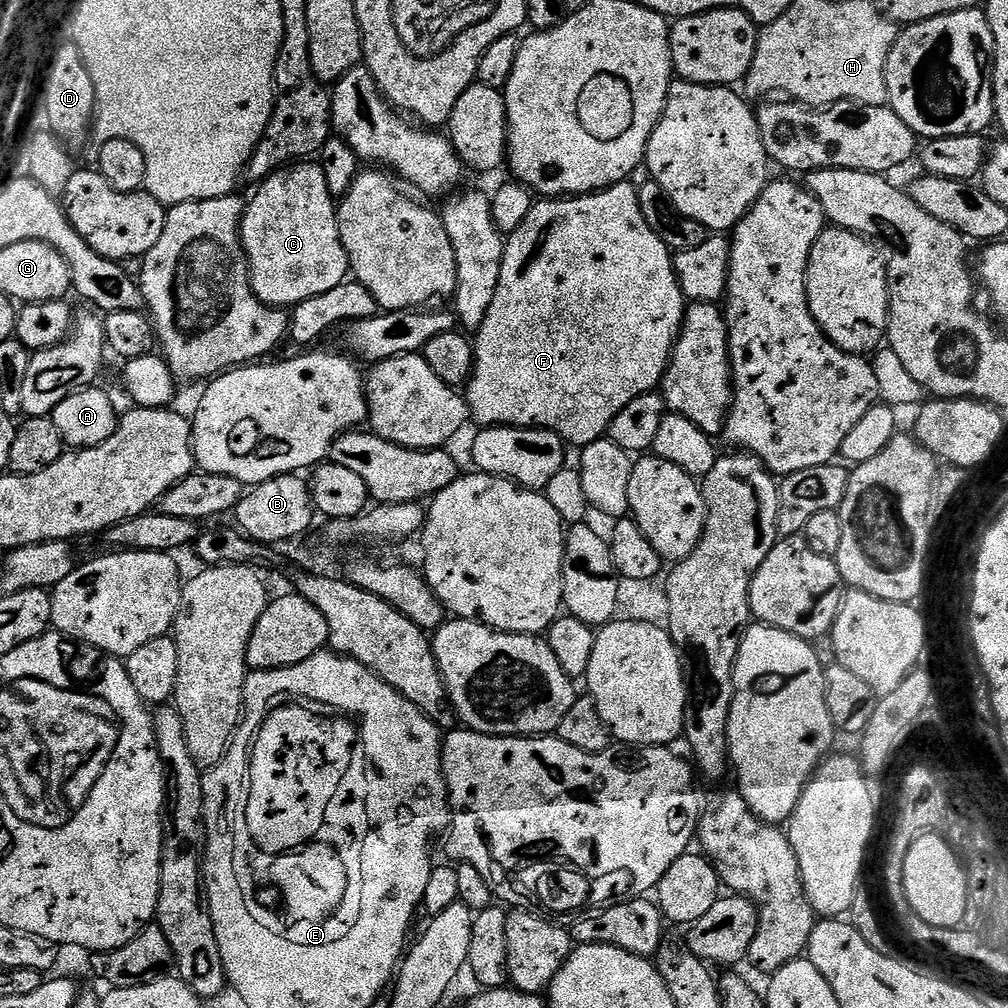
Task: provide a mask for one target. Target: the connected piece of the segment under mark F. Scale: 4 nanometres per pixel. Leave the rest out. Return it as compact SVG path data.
M625 182L623 184L611 184L610 187L603 188L600 192L589 192L587 196L537 199L535 203L533 203L530 214L526 214L526 222L522 222L518 226L518 230L514 230L507 237L504 246L504 257L502 258L502 278L498 278L498 290L494 290L494 302L490 302L490 310L486 310L486 318L482 322L480 331L475 333L472 375L469 376L466 385L468 411L471 419L473 421L477 420L477 425L503 426L506 428L544 428L548 432L558 434L565 445L572 447L573 444L576 450L583 450L587 444L594 443L595 440L601 439L601 437L607 433L610 422L616 417L618 410L622 410L622 406L630 406L630 402L634 402L634 398L638 398L642 394L653 391L653 389L659 385L660 381L663 380L664 371L668 368L668 359L672 357L672 348L680 336L681 326L684 325L686 297L676 277L676 265L674 263L673 253L666 246L666 242L662 242L662 238L658 238L658 234L654 234L654 230L650 230L650 225L642 218L642 206L638 206L638 194L636 193L636 189L637 185L635 183Z

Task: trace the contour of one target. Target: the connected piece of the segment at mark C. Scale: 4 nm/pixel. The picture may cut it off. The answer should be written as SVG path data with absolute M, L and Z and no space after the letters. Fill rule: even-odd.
M296 162L291 166L285 166L272 175L267 176L264 180L259 181L256 193L244 205L244 214L240 218L238 225L238 235L240 238L240 246L244 249L244 259L248 261L248 280L252 283L252 292L263 304L271 304L272 307L281 310L287 309L289 306L295 306L306 302L306 298L314 298L318 294L326 294L326 290L334 290L334 286L345 283L349 279L350 269L348 267L348 255L342 246L342 238L338 230L338 222L336 214L338 204L334 197L330 194L330 186L326 186L326 174L320 169L319 163L316 162Z

